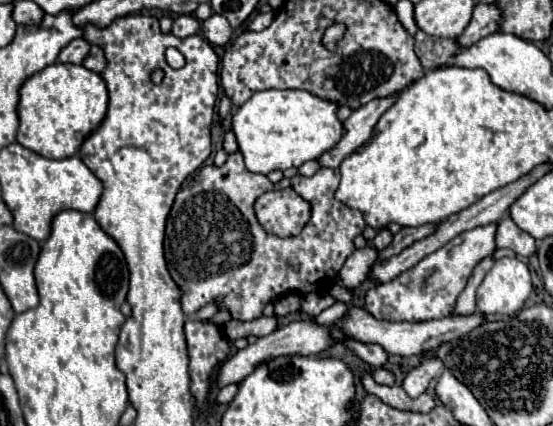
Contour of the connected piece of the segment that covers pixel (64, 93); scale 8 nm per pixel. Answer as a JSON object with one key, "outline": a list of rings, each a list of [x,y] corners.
{"outline":[[[50,64],[42,72],[34,74],[20,90],[20,128],[16,140],[44,156],[44,158],[70,158],[74,156],[82,142],[100,126],[108,110],[108,90],[106,82],[98,72],[92,72],[76,64]]]}

